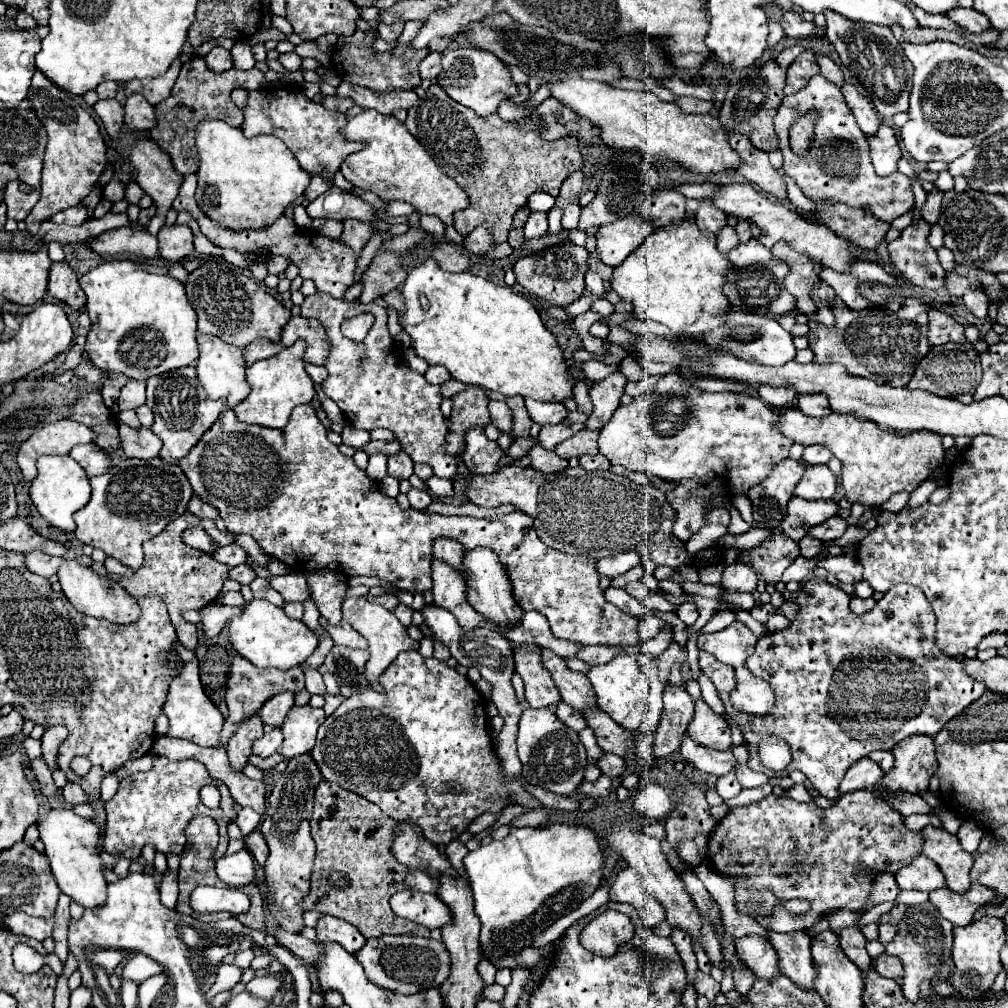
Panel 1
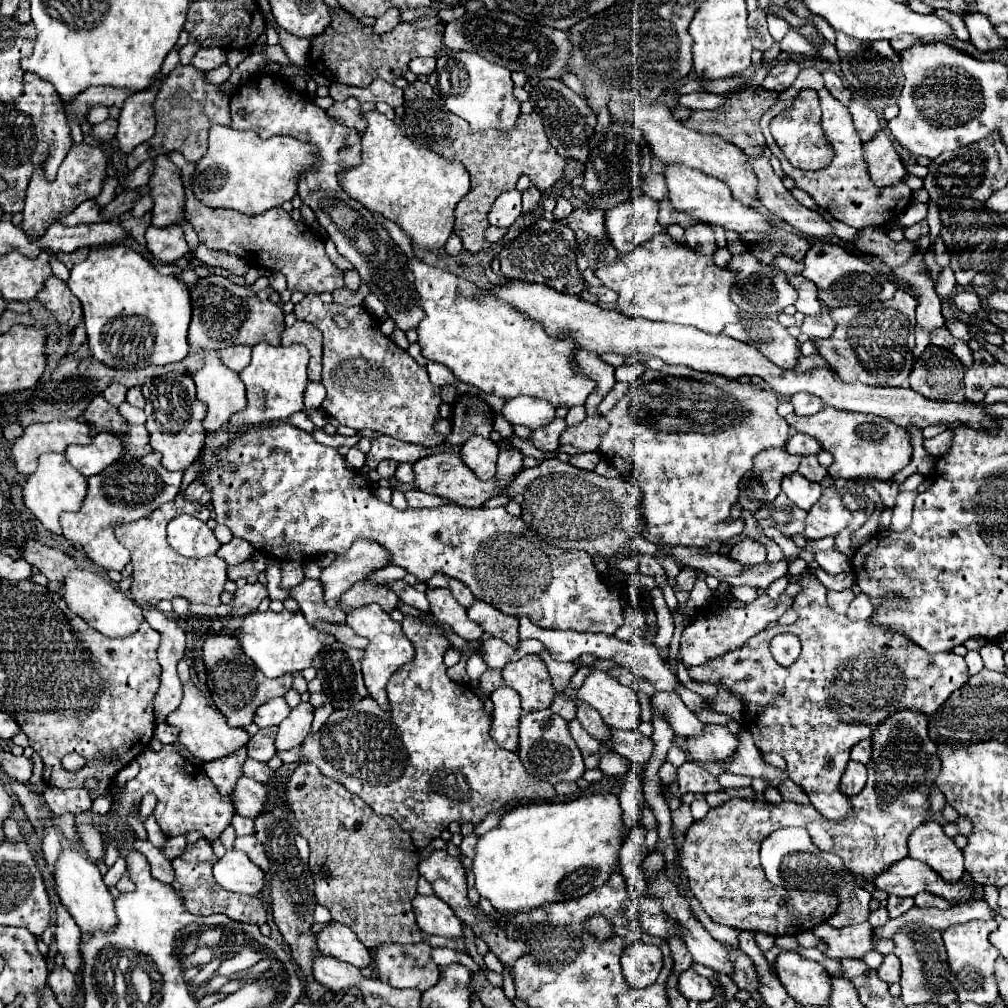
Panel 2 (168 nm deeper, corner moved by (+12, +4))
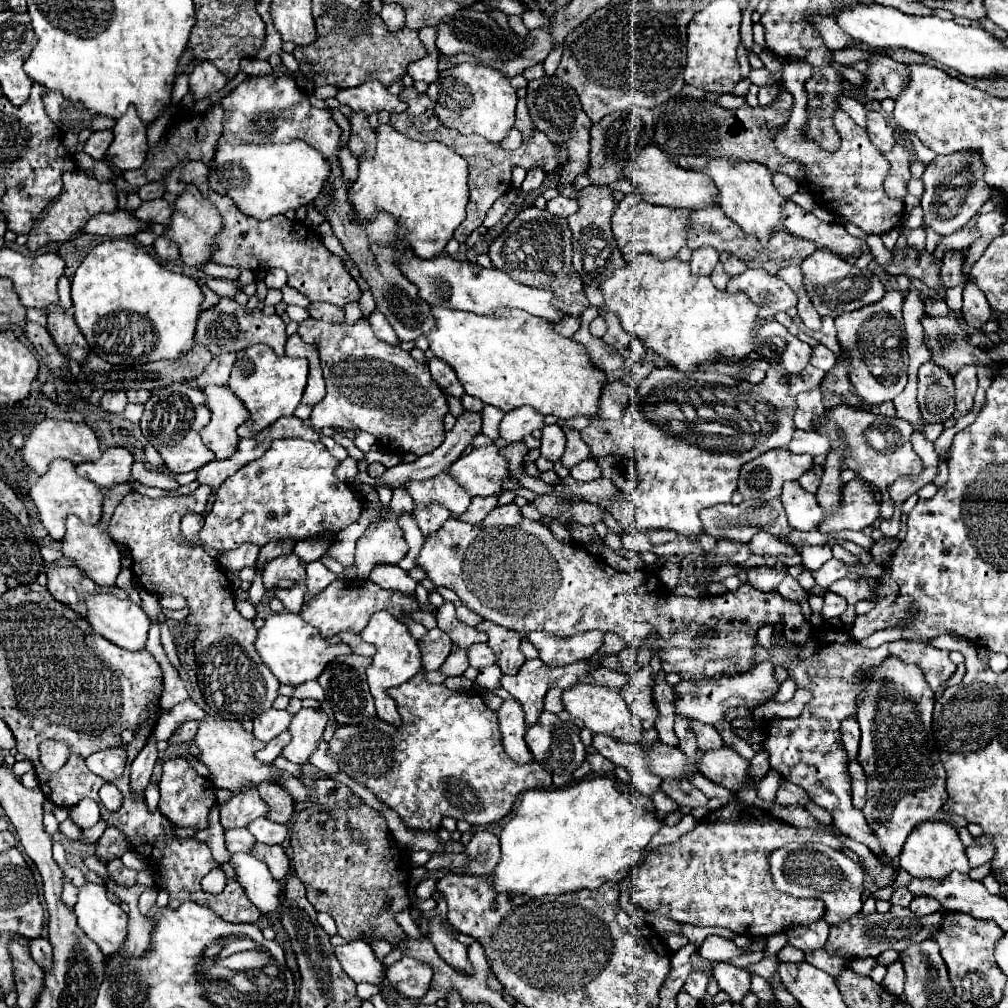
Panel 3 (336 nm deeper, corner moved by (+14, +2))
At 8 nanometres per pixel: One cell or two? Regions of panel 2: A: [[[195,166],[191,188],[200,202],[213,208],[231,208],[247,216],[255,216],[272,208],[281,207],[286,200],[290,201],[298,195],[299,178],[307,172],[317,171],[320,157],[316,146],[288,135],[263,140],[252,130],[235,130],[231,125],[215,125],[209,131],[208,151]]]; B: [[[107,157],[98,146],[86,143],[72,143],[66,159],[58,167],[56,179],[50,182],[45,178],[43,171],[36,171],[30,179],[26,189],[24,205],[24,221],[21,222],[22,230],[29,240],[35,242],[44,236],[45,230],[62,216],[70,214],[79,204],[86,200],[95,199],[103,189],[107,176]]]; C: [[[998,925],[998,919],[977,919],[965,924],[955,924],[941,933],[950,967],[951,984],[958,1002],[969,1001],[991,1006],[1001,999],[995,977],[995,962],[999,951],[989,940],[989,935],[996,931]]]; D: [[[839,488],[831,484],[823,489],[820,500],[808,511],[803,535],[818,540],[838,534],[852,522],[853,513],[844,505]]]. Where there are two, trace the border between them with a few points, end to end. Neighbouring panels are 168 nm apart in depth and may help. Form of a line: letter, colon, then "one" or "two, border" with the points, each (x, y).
A: one
B: one
C: one
D: one

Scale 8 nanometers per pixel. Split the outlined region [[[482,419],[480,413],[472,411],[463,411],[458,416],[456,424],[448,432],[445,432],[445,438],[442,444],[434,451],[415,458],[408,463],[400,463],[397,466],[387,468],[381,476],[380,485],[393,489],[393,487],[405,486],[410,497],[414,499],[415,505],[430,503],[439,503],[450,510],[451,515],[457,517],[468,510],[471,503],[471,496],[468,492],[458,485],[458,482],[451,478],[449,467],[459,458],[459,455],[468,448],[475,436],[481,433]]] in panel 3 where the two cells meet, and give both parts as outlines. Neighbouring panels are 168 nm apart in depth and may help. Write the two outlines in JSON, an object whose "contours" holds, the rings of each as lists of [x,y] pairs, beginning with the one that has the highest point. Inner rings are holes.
{"contours":[[[[463,411],[463,414],[458,416],[456,424],[448,432],[445,432],[445,438],[442,444],[438,446],[434,451],[424,454],[415,458],[414,461],[408,463],[400,463],[397,466],[387,468],[384,474],[381,476],[380,485],[384,485],[387,488],[393,489],[393,487],[405,486],[408,481],[417,479],[433,478],[435,475],[440,474],[443,470],[449,469],[449,467],[459,458],[459,455],[468,448],[475,436],[481,433],[482,419],[480,413],[474,413],[472,411]]],[[[449,469],[443,470],[433,478],[408,481],[405,487],[415,505],[439,503],[455,517],[464,514],[470,507],[471,496],[451,478]]]]}

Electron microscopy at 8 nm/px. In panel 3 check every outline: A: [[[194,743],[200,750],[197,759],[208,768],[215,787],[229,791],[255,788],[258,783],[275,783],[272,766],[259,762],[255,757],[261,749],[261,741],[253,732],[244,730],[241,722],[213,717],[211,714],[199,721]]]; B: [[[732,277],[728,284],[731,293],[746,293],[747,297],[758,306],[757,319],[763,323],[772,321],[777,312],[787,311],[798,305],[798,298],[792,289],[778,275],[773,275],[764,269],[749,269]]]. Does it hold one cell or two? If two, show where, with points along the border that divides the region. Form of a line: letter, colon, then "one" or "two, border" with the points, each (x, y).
A: one
B: one

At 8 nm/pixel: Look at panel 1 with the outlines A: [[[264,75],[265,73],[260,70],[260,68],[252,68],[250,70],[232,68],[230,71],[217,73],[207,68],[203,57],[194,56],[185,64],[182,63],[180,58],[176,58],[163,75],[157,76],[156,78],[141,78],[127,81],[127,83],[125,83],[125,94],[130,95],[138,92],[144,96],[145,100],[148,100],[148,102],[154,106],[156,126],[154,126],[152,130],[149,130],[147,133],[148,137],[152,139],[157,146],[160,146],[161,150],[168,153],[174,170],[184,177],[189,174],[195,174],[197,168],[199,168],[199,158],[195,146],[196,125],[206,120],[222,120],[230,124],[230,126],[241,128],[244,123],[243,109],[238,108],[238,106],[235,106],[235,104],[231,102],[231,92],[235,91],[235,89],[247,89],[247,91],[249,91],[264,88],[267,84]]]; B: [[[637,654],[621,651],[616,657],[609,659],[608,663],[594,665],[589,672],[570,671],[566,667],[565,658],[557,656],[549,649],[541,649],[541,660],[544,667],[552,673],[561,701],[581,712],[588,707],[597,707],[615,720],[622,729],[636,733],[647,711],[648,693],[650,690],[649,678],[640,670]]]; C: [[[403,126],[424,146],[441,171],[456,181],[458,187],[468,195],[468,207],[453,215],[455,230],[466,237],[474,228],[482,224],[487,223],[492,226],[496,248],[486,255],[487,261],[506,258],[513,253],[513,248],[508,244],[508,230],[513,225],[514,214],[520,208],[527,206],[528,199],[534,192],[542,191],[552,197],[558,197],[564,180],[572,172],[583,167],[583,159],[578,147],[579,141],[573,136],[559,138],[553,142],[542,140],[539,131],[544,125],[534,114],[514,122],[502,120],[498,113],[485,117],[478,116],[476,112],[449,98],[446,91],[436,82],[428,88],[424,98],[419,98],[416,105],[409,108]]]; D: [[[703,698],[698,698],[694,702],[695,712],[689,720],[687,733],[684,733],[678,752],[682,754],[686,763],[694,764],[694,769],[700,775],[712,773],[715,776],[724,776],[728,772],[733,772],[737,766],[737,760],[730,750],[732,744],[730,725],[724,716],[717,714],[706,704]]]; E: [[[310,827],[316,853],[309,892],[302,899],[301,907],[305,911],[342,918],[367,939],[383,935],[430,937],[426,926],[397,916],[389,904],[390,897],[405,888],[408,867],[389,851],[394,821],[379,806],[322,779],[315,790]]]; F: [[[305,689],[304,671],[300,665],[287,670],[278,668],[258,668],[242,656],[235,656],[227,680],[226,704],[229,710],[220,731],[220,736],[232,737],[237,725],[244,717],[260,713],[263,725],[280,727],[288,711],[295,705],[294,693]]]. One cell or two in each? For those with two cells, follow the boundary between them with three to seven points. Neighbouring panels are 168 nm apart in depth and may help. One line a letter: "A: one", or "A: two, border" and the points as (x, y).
A: two, border (183, 64), (179, 69), (171, 90), (154, 106)
B: two, border (586, 674), (585, 676), (590, 684), (592, 696), (597, 706)
C: one
D: two, border (686, 733), (707, 747), (729, 750)
E: one
F: two, border (293, 693), (286, 690), (276, 692), (261, 705), (259, 712)

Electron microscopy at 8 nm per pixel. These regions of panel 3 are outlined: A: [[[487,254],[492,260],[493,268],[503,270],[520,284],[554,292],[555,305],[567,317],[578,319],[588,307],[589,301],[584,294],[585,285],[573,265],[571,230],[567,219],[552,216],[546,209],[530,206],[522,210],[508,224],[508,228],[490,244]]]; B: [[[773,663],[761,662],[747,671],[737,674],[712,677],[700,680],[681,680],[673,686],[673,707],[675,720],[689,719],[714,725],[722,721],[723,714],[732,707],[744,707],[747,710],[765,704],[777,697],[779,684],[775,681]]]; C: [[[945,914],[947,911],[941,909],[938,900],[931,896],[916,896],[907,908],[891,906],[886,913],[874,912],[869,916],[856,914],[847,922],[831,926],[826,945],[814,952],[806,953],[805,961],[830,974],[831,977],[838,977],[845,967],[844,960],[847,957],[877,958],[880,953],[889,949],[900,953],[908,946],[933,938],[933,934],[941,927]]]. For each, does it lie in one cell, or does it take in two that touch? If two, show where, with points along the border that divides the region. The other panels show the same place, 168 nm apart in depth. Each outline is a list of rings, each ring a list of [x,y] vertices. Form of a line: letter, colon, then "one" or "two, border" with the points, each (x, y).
A: one
B: one
C: two, border (909, 907), (918, 916), (928, 915), (940, 909)

